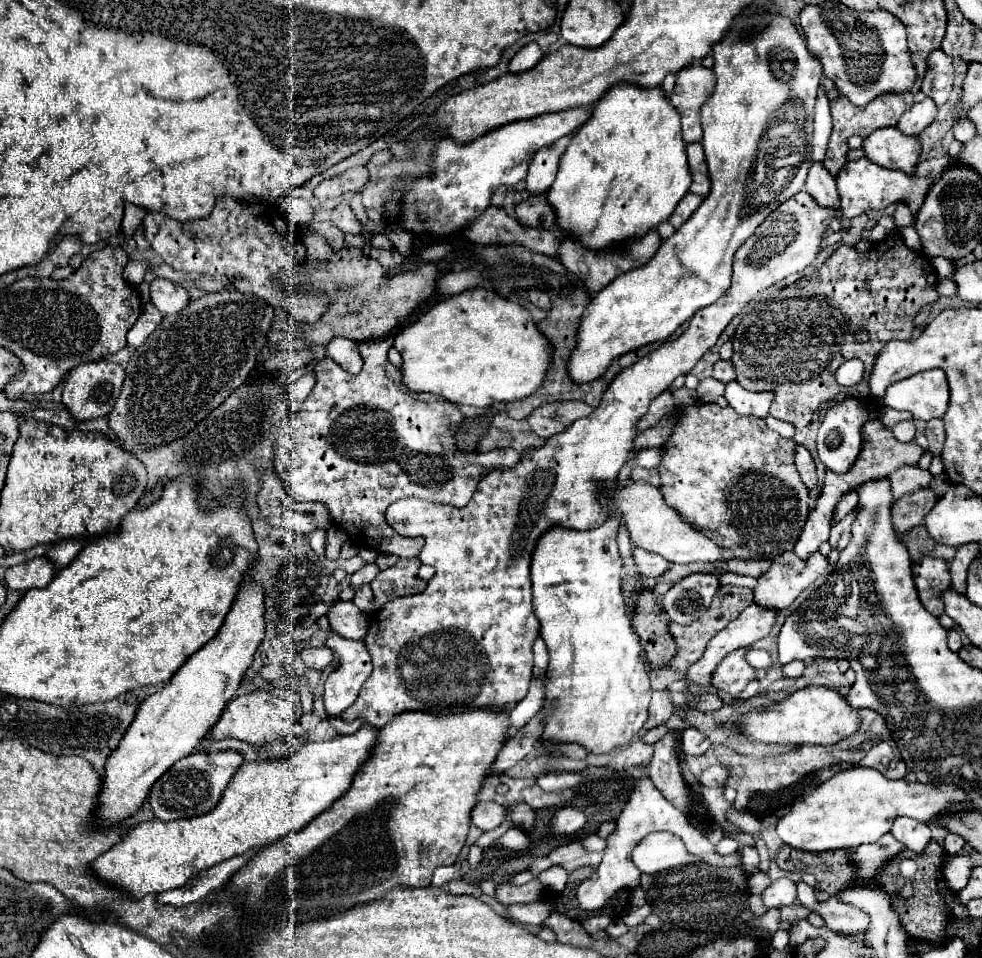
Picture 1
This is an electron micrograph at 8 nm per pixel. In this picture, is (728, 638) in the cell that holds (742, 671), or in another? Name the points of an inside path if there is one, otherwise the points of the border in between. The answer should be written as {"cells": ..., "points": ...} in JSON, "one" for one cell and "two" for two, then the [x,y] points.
{"cells":"two","points":[[712,685],[712,672],[719,666],[719,663],[729,653],[741,647],[749,646]]}

